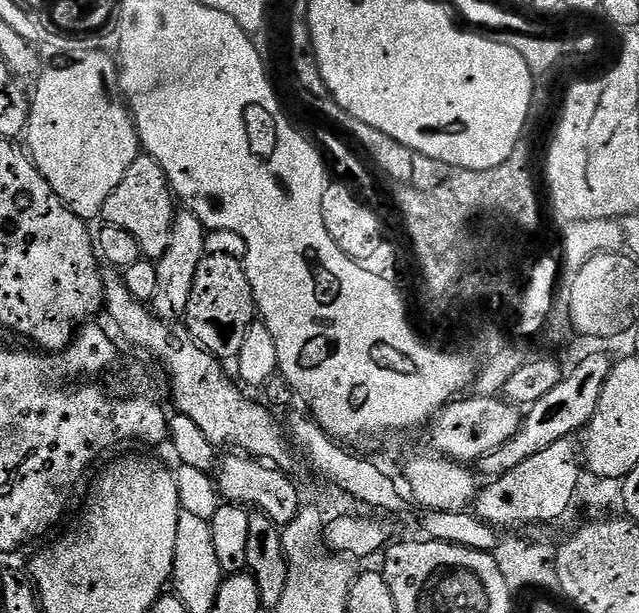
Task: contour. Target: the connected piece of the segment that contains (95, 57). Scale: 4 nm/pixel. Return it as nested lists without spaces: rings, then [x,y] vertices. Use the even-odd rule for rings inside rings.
[[[94,48],[91,54],[86,54],[83,58],[78,58],[75,62],[70,62],[67,66],[54,66],[51,70],[43,69],[37,75],[38,91],[32,94],[30,98],[30,118],[26,122],[24,131],[24,142],[28,147],[30,159],[36,164],[36,168],[44,176],[44,180],[48,180],[48,184],[52,188],[52,192],[56,192],[56,196],[60,196],[60,200],[68,209],[76,216],[87,220],[96,219],[101,215],[104,208],[104,200],[108,200],[108,196],[112,196],[112,192],[116,192],[116,184],[120,184],[120,180],[124,180],[124,175],[128,172],[128,168],[132,168],[132,160],[140,157],[140,143],[138,140],[138,130],[134,126],[134,116],[130,113],[130,107],[124,97],[124,91],[120,85],[120,67],[113,57],[110,58],[106,54],[101,54],[101,49]]]

